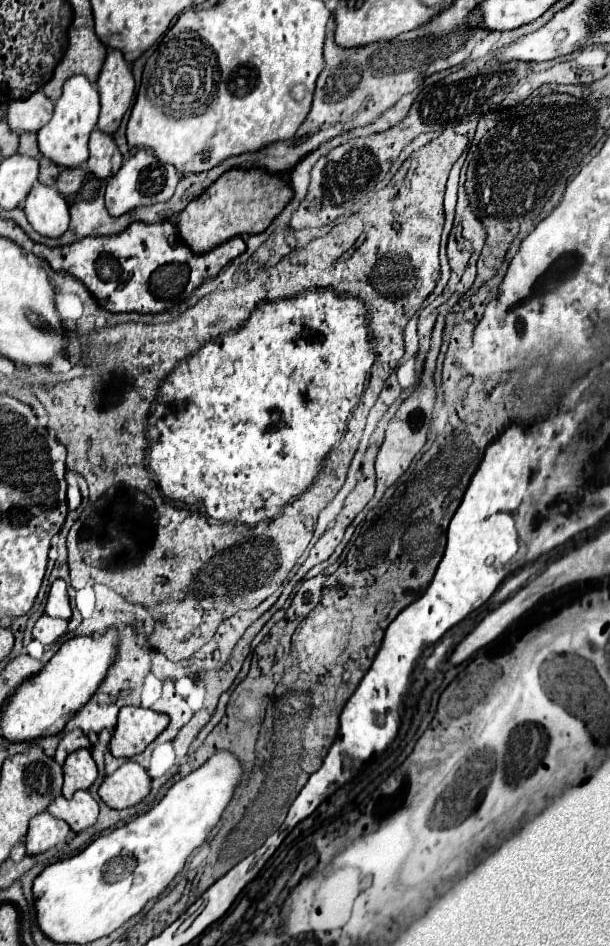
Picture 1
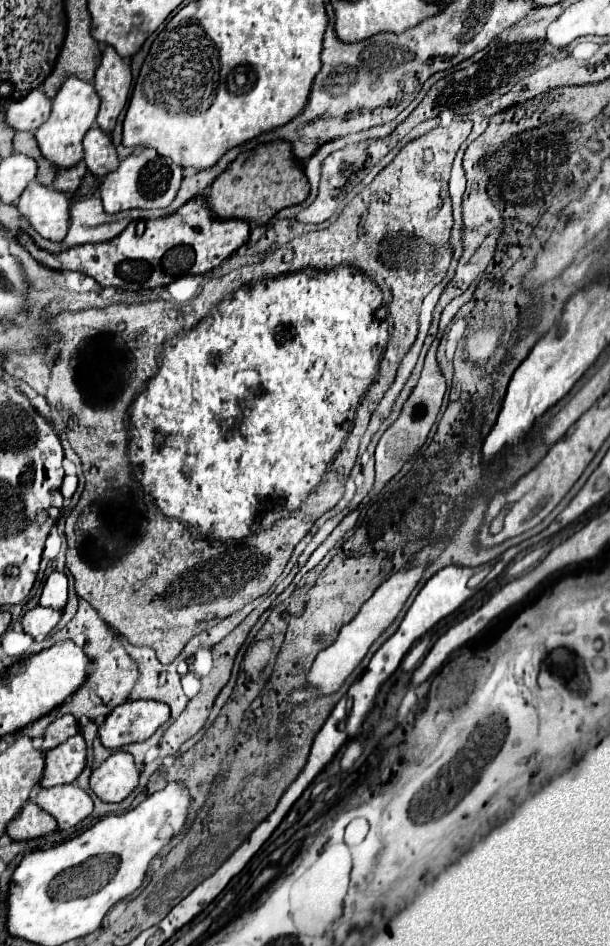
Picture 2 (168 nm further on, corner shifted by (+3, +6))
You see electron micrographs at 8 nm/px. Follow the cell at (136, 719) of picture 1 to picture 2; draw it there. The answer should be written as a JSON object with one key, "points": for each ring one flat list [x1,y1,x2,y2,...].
{"points":[[127,700,99,726,99,740,105,748,117,750,125,744,147,740,167,720,167,704,157,700]]}

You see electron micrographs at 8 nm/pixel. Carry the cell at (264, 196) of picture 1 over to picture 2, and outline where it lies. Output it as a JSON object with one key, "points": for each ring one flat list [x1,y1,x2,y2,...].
{"points":[[277,140,243,152,213,184,207,196,211,212,219,218,243,218,247,222,267,224,279,210,301,204,309,196,307,176,293,156,291,142]]}

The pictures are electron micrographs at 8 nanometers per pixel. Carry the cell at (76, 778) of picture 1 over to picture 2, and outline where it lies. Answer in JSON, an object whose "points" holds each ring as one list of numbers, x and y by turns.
{"points":[[81,734,61,742,57,748,45,752,45,770,39,786,53,788,71,784,85,768,85,740]]}

